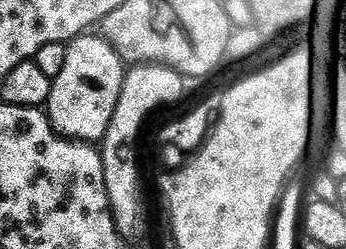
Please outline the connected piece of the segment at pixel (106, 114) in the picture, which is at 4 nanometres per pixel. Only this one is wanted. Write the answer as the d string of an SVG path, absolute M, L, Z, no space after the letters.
M85 33L67 44L66 63L62 65L62 73L58 73L58 77L52 80L52 92L46 104L48 122L56 135L68 141L79 141L84 145L99 144L108 132L126 74L126 64L120 55L105 43L103 38L94 39L91 35Z

